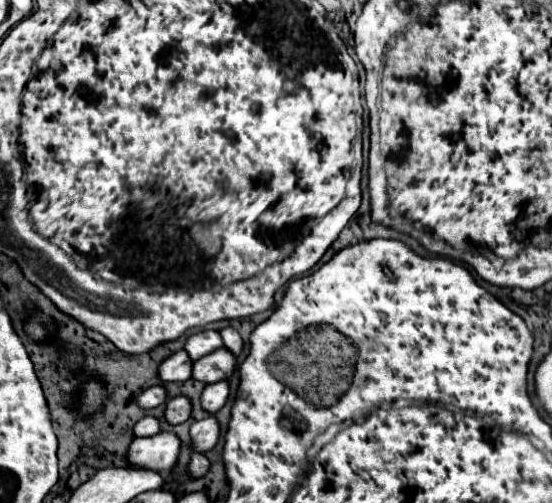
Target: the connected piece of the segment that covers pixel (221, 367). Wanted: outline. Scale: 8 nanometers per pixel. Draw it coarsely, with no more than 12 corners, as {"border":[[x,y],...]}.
{"border":[[226,347],[194,361],[192,377],[204,383],[228,379],[236,357]]}

